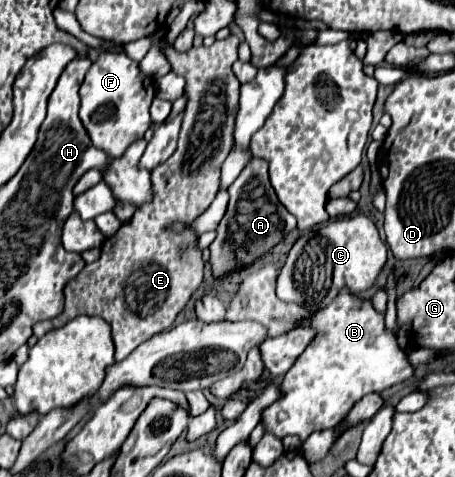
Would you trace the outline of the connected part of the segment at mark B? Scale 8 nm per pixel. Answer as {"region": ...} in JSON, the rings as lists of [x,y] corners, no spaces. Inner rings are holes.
{"region":[[[341,290],[325,310],[303,324],[315,328],[317,338],[285,374],[281,384],[285,398],[263,412],[265,430],[277,438],[295,434],[305,442],[313,432],[335,428],[363,396],[381,392],[413,376],[413,366],[399,348],[395,332],[385,326],[385,312],[377,312],[371,300]]]}

